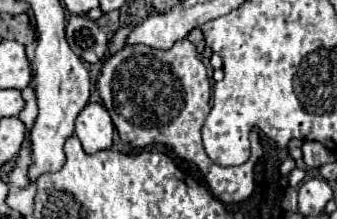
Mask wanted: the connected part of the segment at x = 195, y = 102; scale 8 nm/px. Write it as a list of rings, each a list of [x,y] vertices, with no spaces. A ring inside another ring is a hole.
[[[184,39],[170,51],[158,51],[146,45],[130,45],[120,49],[102,67],[98,93],[104,107],[112,115],[114,127],[122,141],[136,149],[148,145],[168,145],[180,159],[194,163],[204,175],[212,195],[222,203],[240,203],[254,190],[254,165],[262,155],[258,133],[250,133],[252,157],[238,167],[218,167],[204,153],[200,129],[210,113],[210,79],[204,63],[196,55],[196,47]]]

